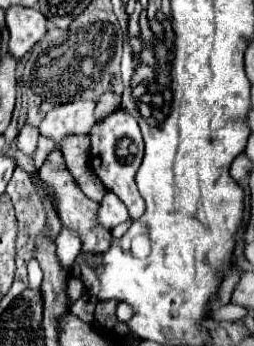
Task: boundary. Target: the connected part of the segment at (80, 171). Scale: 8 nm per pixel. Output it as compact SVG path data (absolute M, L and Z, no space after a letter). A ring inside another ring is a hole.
M69 134L61 140L59 150L67 162L69 172L77 180L83 194L95 202L103 200L103 194L107 192L105 186L97 180L97 174L93 172L89 164L89 136L87 134Z

